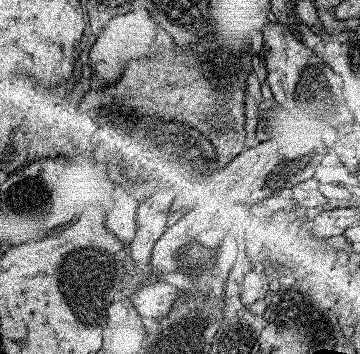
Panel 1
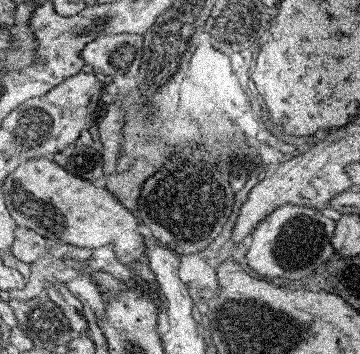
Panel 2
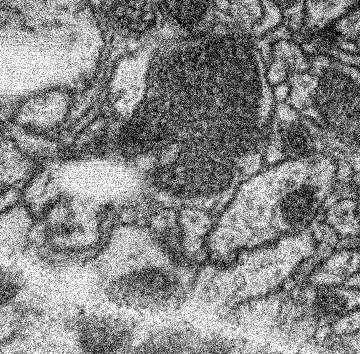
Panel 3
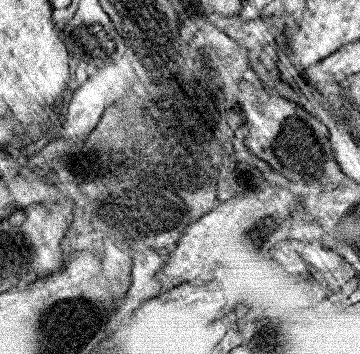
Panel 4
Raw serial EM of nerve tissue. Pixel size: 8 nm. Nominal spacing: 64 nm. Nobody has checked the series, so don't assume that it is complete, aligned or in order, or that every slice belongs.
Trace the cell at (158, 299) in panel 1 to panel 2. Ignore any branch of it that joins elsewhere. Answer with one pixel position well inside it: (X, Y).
(184, 345)

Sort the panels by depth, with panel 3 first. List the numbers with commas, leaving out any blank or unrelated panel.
3, 4, 1, 2

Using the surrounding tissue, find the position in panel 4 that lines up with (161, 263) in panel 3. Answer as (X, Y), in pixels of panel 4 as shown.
(107, 292)

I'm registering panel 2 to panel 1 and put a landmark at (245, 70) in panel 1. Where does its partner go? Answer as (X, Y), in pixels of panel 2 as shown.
(114, 117)

